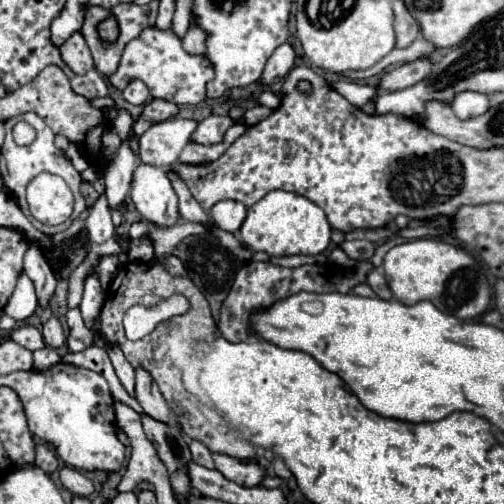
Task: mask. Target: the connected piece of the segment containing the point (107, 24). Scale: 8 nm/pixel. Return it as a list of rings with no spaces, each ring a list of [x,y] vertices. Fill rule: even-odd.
[[[109,17],[99,24],[101,39],[107,44],[115,44],[118,38],[118,25],[114,17]]]

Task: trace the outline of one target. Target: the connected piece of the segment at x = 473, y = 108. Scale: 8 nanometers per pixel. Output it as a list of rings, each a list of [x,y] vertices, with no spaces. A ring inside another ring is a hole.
[[[471,90],[459,92],[451,100],[451,108],[459,118],[467,120],[473,116],[485,114],[489,110],[489,98],[487,94],[481,94],[481,92],[471,92]]]

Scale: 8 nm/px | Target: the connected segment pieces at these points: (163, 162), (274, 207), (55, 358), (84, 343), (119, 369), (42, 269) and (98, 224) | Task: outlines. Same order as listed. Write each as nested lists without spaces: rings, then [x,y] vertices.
[[[171,118],[151,126],[139,140],[139,154],[143,164],[155,164],[157,168],[167,168],[177,162],[179,152],[191,140],[197,120]]]
[[[273,190],[247,210],[247,218],[237,236],[251,250],[261,250],[269,256],[321,254],[331,242],[331,226],[325,212],[309,198],[285,190]]]
[[[45,346],[33,352],[33,370],[47,370],[59,362],[61,362],[61,356],[51,346]]]
[[[73,308],[73,330],[71,330],[69,342],[67,342],[69,350],[71,352],[81,352],[81,350],[89,348],[93,344],[93,340],[95,340],[95,332],[85,328],[79,308]]]
[[[117,344],[109,346],[109,358],[111,358],[111,364],[115,368],[115,374],[121,380],[123,388],[129,392],[129,396],[135,396],[135,370],[125,360],[125,356],[123,356],[123,352],[121,352],[121,348]]]
[[[31,244],[31,248],[25,254],[23,274],[27,274],[33,282],[39,306],[47,308],[49,298],[53,296],[55,286],[57,286],[57,276],[53,272],[53,268],[47,264],[47,260],[43,258],[43,252],[39,250],[37,244]]]
[[[99,196],[99,200],[95,202],[91,216],[87,218],[87,232],[89,232],[89,240],[95,244],[103,244],[115,234],[115,226],[111,222],[111,212],[109,212],[109,202],[105,196]]]

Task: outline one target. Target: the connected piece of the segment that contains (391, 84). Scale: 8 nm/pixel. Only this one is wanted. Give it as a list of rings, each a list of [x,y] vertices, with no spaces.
[[[419,58],[413,60],[409,64],[403,64],[391,72],[387,72],[381,82],[379,82],[379,90],[387,90],[387,92],[395,92],[395,90],[403,90],[409,88],[417,82],[421,82],[423,78],[429,76],[433,68],[433,62],[429,58]]]

